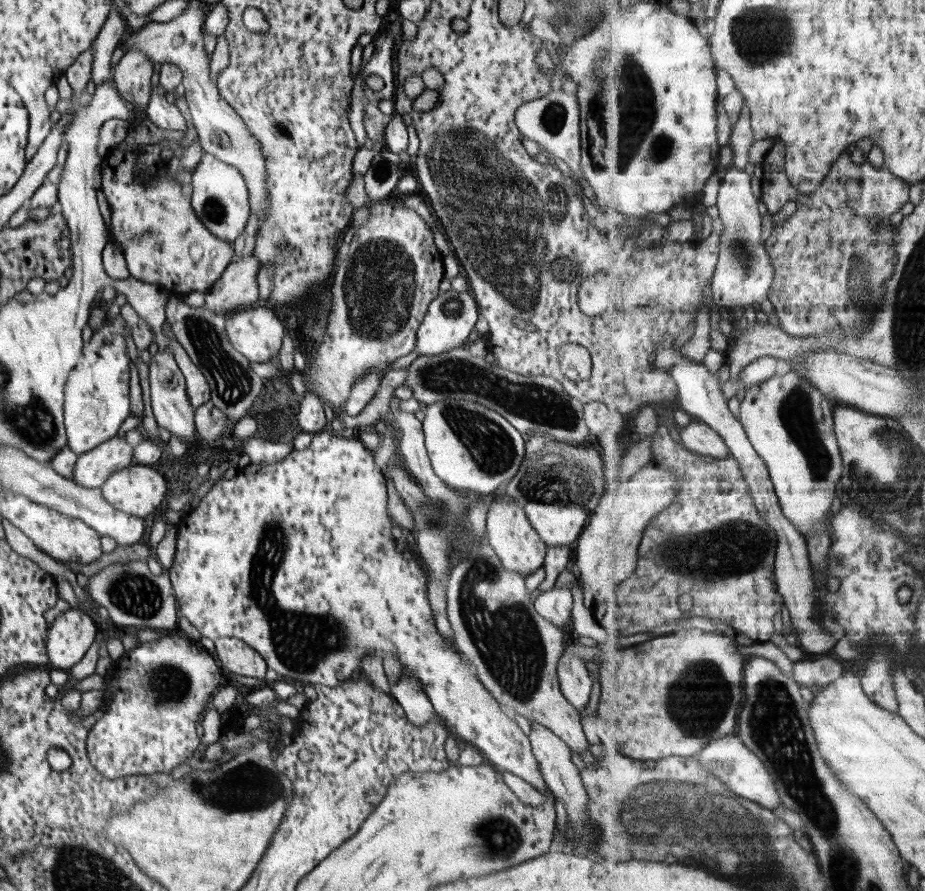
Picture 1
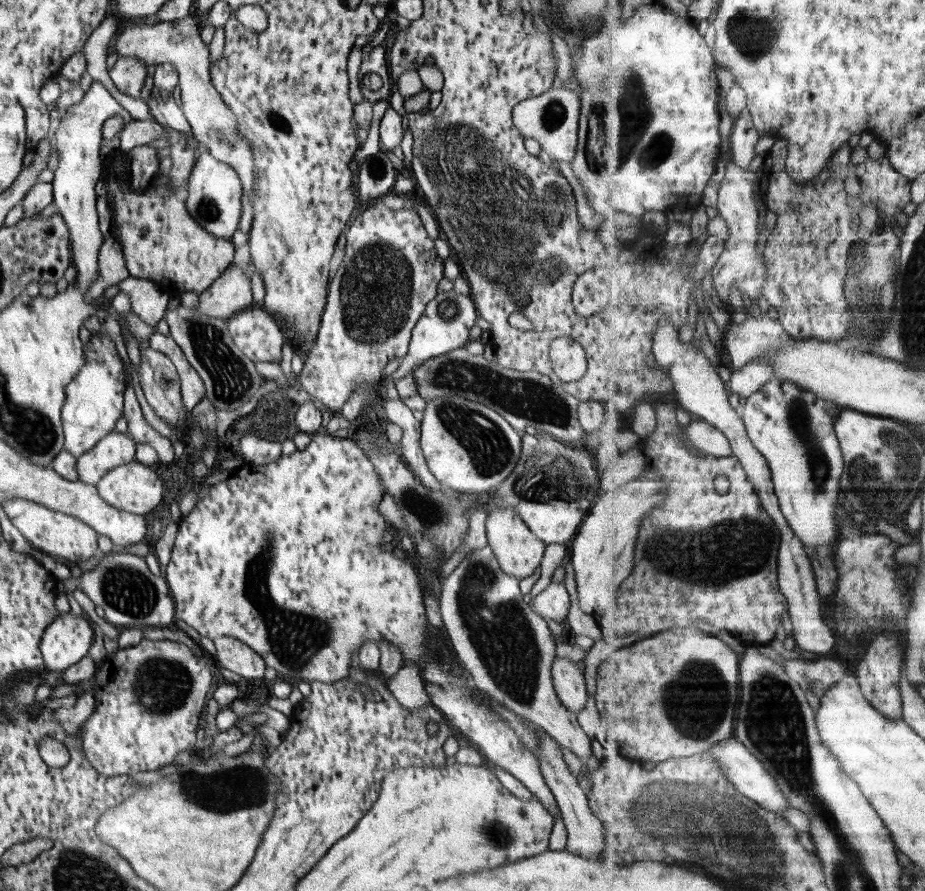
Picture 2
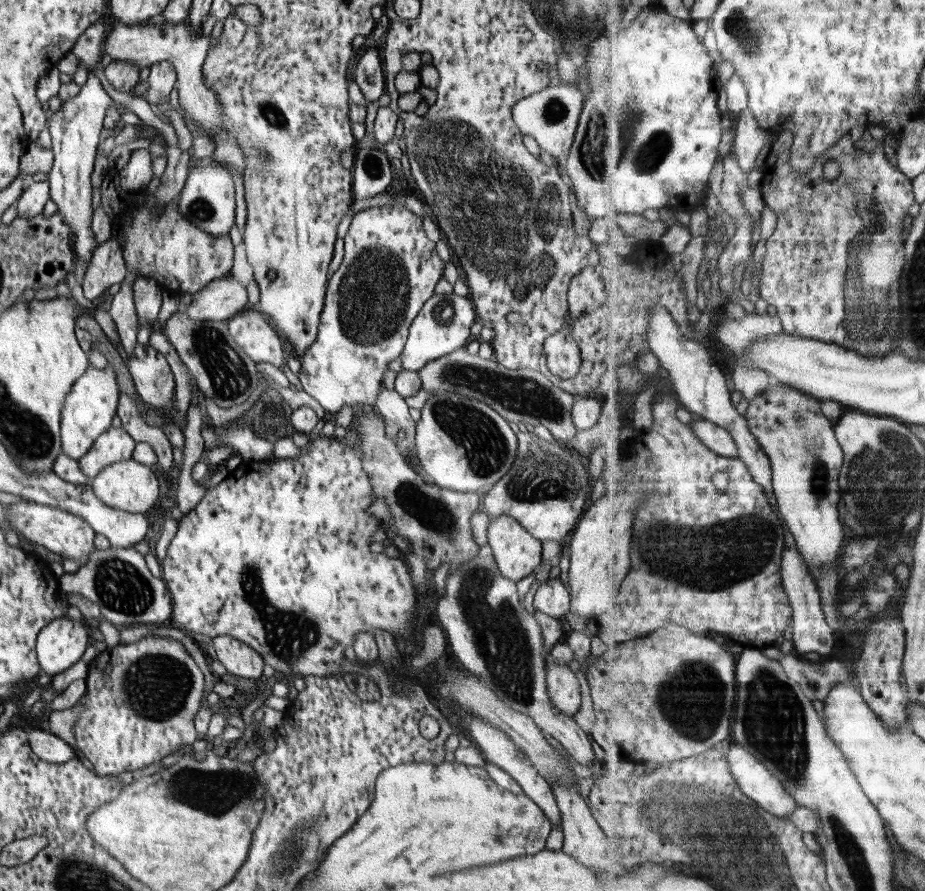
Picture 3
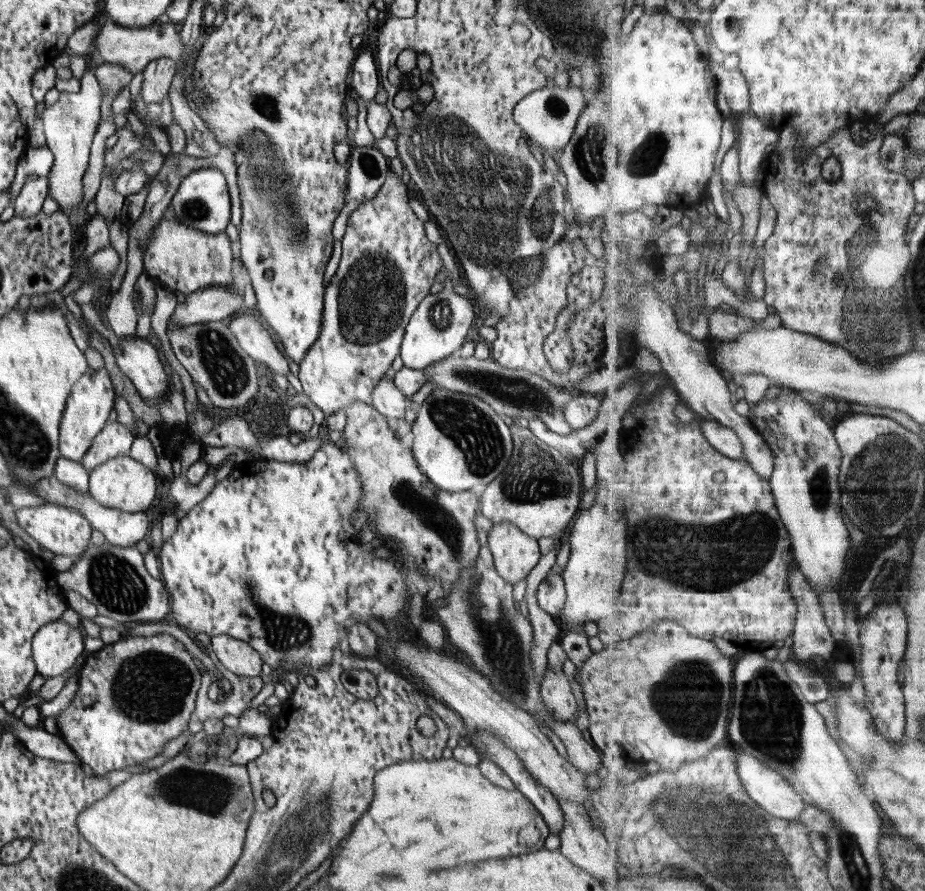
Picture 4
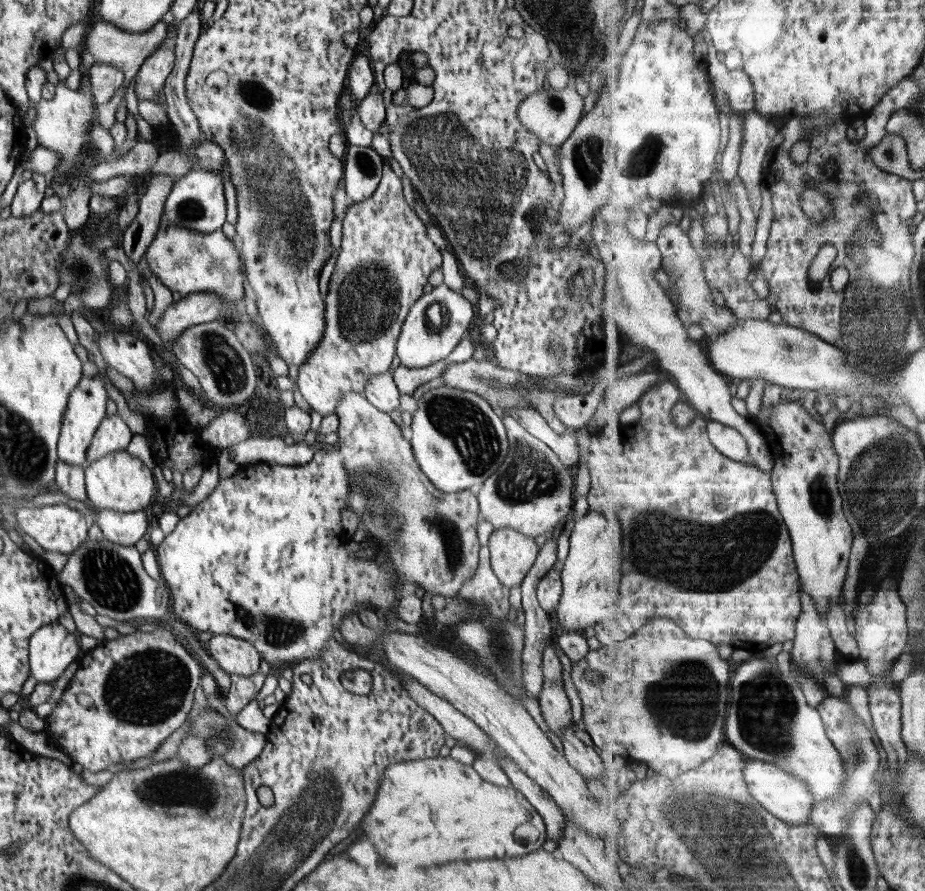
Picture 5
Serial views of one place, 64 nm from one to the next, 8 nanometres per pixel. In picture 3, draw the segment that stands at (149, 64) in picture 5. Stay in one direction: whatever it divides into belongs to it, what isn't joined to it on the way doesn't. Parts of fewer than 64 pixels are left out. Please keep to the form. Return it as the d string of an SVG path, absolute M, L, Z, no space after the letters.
M161 61L150 65L148 74L148 89L145 99L150 105L167 102L170 92L174 90L177 84L177 72L175 66L170 62Z

